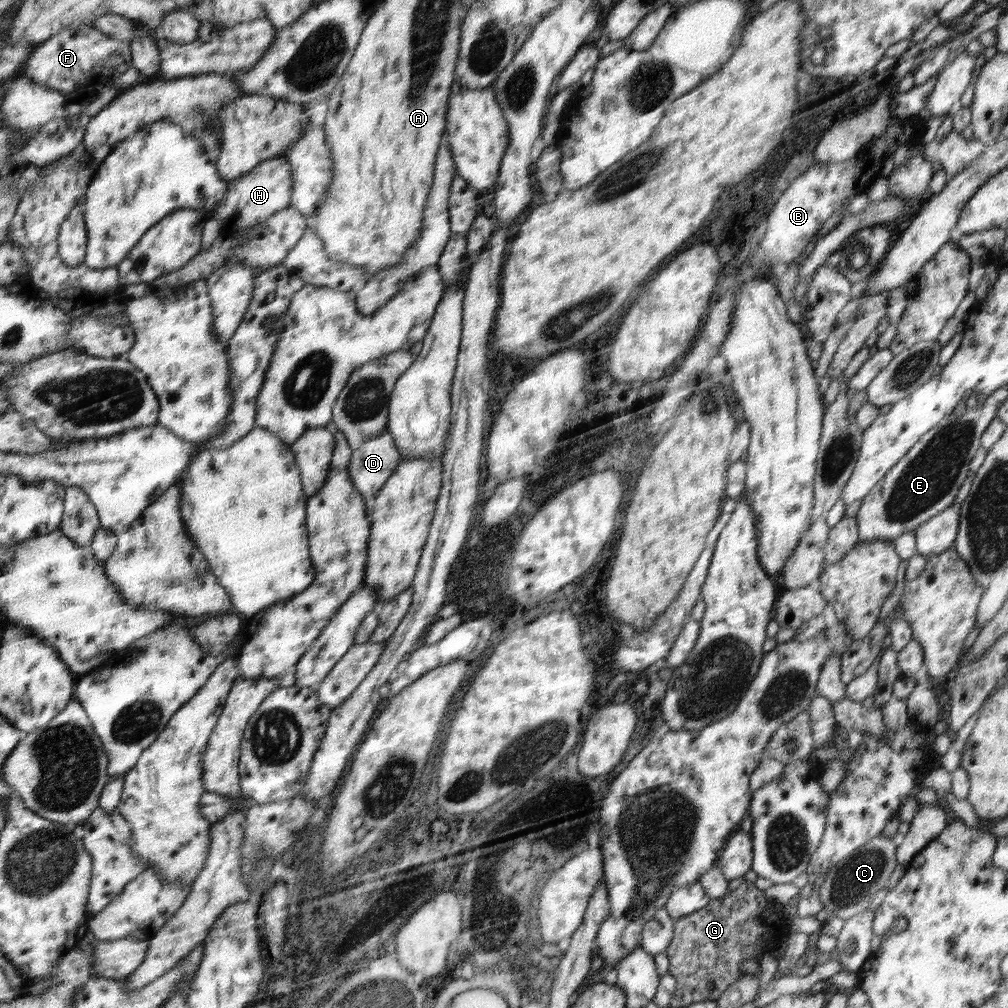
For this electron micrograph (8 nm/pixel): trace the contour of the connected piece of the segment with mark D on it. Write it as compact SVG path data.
M387 431L362 443L353 452L347 471L355 488L373 500L396 472L400 452Z

